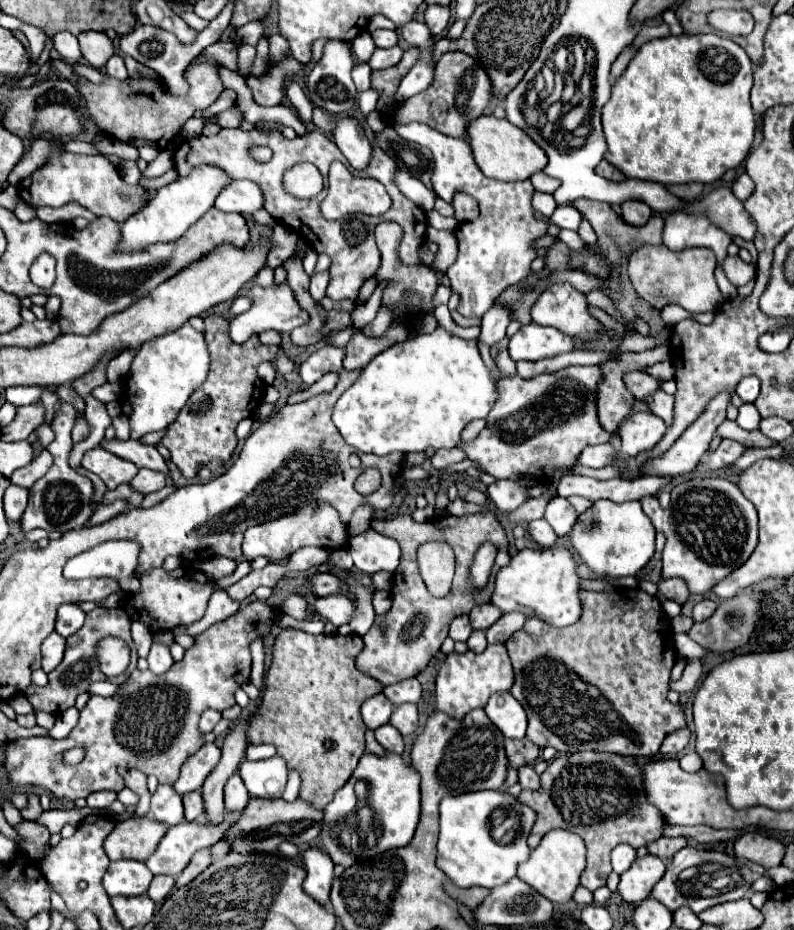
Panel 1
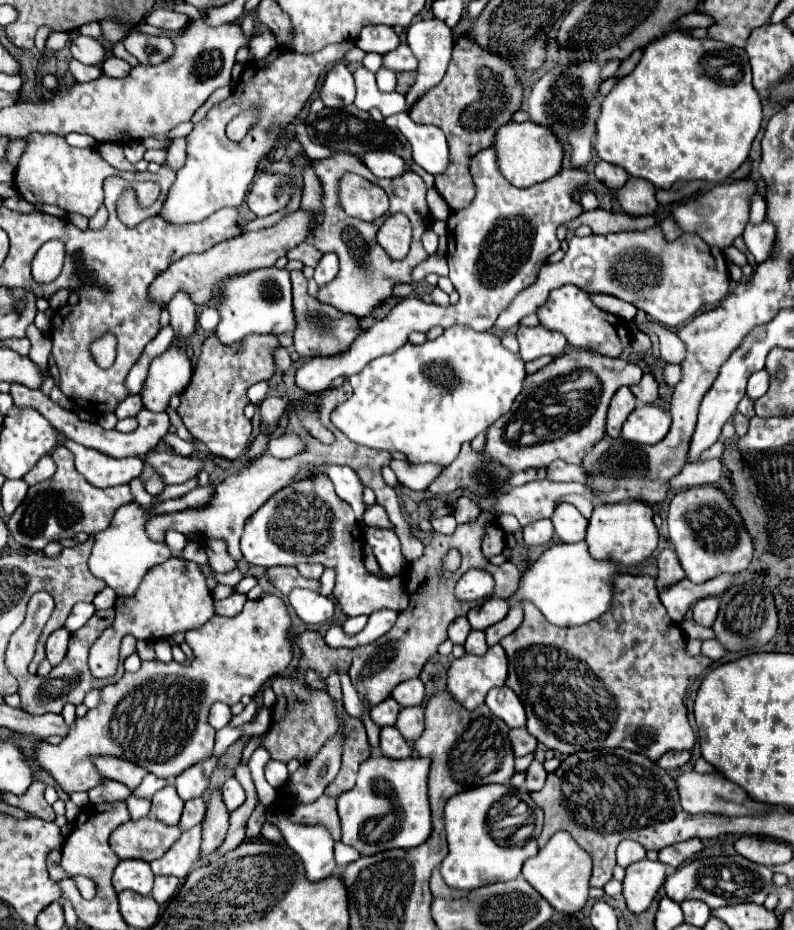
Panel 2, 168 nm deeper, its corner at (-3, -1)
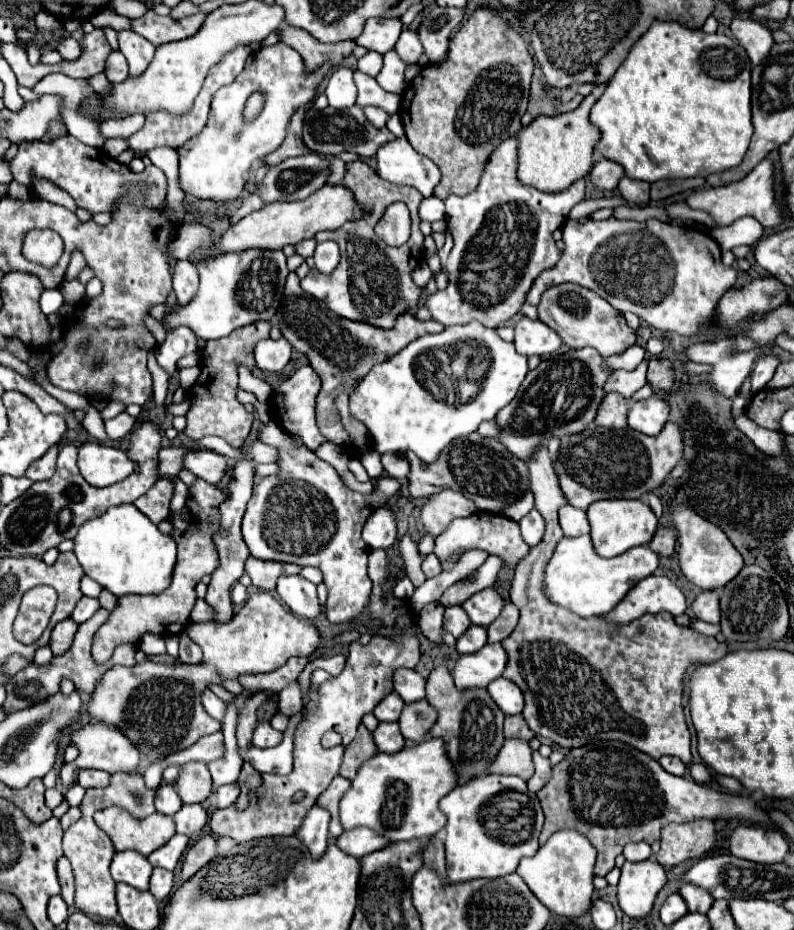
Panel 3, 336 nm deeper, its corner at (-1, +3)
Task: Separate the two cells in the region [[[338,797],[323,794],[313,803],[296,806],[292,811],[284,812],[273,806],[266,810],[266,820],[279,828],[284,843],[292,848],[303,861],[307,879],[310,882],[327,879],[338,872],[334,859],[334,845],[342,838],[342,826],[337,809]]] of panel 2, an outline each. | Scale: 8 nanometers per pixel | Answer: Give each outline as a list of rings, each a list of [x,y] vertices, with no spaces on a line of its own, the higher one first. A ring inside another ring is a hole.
[[[323,794],[313,803],[296,806],[286,816],[292,822],[306,825],[322,824],[334,842],[341,841],[342,826],[337,809],[338,797]]]
[[[273,806],[266,810],[266,820],[279,828],[284,843],[303,861],[310,882],[327,879],[338,872],[334,859],[334,845],[330,832],[322,824],[306,825],[292,822],[286,812]]]

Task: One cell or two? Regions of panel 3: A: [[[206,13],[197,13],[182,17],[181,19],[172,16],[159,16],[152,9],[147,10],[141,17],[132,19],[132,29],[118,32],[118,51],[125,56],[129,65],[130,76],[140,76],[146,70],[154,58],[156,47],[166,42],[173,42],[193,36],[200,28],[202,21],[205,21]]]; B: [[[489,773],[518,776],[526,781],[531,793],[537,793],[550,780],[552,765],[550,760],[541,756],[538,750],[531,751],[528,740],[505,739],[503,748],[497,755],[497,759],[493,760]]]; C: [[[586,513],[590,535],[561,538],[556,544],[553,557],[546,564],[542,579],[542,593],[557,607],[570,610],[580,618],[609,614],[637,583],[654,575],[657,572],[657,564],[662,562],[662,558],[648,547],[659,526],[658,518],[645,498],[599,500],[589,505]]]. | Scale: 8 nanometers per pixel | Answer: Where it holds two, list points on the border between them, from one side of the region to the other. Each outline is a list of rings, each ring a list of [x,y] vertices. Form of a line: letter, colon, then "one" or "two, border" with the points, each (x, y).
A: two, border (131, 29), (140, 33), (156, 46)
B: two, border (532, 751), (533, 770), (526, 781)
C: two, border (590, 535), (594, 550), (605, 557), (618, 555), (630, 547), (647, 545)

